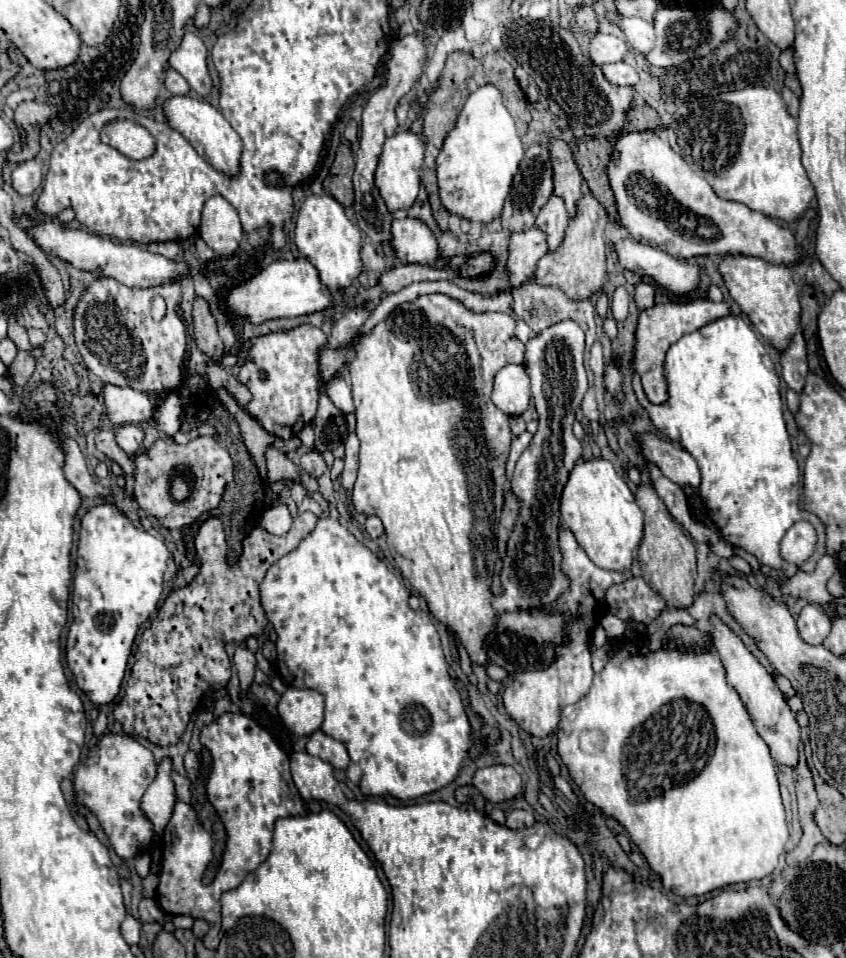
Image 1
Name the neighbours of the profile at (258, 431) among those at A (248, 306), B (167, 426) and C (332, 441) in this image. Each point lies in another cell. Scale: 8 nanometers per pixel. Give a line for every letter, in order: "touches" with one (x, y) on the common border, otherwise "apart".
A: apart
B: apart
C: apart

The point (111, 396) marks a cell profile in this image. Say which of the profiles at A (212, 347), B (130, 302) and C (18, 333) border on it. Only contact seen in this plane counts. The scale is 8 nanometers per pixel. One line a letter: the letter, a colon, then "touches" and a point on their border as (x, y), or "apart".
A: apart
B: touches (134, 389)
C: apart

